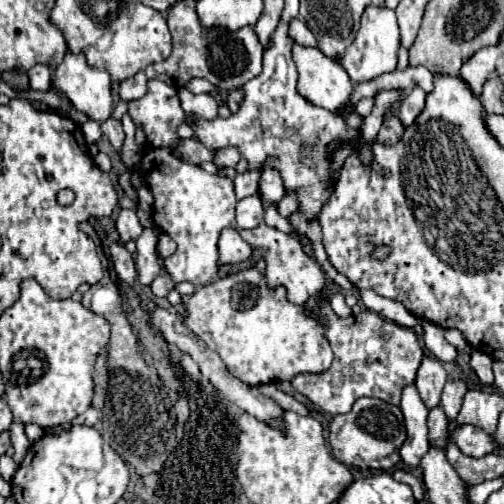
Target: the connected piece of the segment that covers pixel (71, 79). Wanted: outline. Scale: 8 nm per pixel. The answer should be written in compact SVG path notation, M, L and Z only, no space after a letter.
M68 52L66 58L64 58L64 62L54 70L51 84L58 88L72 102L72 106L78 112L84 112L88 116L88 120L92 120L92 122L98 122L98 124L106 122L110 118L112 110L114 110L108 72L98 70L98 68L90 68L86 64L86 58L82 54Z

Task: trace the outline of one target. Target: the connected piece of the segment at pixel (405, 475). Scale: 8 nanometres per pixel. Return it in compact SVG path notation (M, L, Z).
M396 468L396 470L392 472L392 478L394 478L394 480L398 480L398 482L402 482L402 484L408 484L408 486L412 488L412 492L414 492L414 498L416 498L416 500L422 500L422 496L424 496L422 482L420 482L414 474L410 474L408 470Z

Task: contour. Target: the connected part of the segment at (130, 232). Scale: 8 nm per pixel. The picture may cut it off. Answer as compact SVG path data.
M122 210L116 218L116 230L124 244L130 240L136 240L142 234L142 224L138 220L136 210Z

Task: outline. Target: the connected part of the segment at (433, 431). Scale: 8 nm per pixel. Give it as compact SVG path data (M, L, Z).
M436 406L436 408L430 410L428 428L430 428L430 442L432 444L442 444L442 448L444 448L446 438L448 438L448 418L446 418L442 406Z

